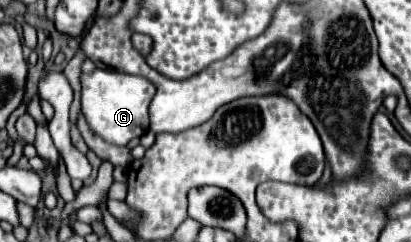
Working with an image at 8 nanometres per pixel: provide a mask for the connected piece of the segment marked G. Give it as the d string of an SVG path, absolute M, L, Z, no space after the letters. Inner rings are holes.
M99 70L81 74L81 106L89 128L105 142L115 146L127 146L133 138L147 132L149 116L147 108L155 96L155 86L143 76L121 74L115 70Z

